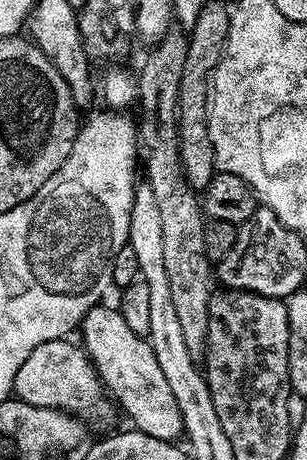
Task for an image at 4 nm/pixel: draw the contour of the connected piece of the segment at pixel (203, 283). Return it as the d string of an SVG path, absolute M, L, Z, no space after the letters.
M169 29L149 50L152 52L136 79L140 107L136 145L143 178L154 193L154 201L158 201L158 213L162 217L162 254L170 297L174 301L186 349L190 349L192 359L200 361L208 344L208 302L214 290L214 263L207 259L203 241L206 216L202 203L186 181L178 153L178 85L182 85L182 65L186 62L187 48L187 34L180 29Z

